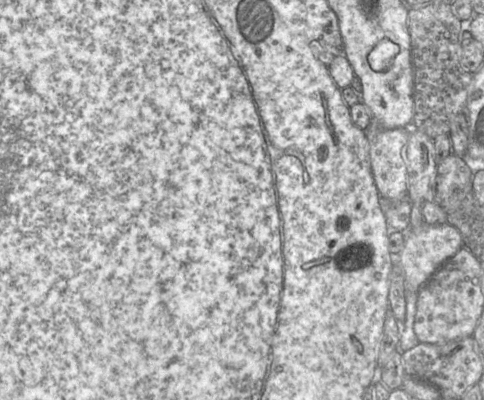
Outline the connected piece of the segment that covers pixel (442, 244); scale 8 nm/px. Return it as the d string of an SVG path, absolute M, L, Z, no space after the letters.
M448 223L442 225L424 224L420 228L411 229L409 232L406 232L402 251L398 256L394 256L395 263L403 274L405 290L419 291L439 267L462 247L463 240L460 232Z

